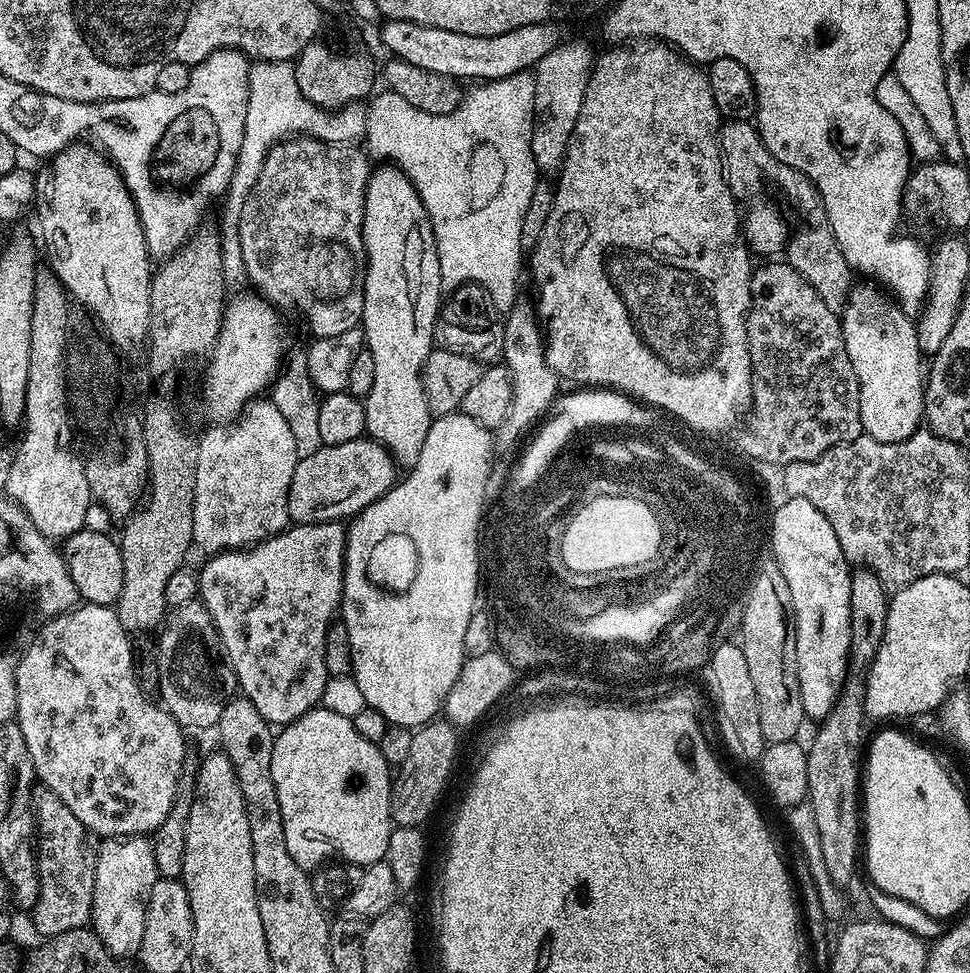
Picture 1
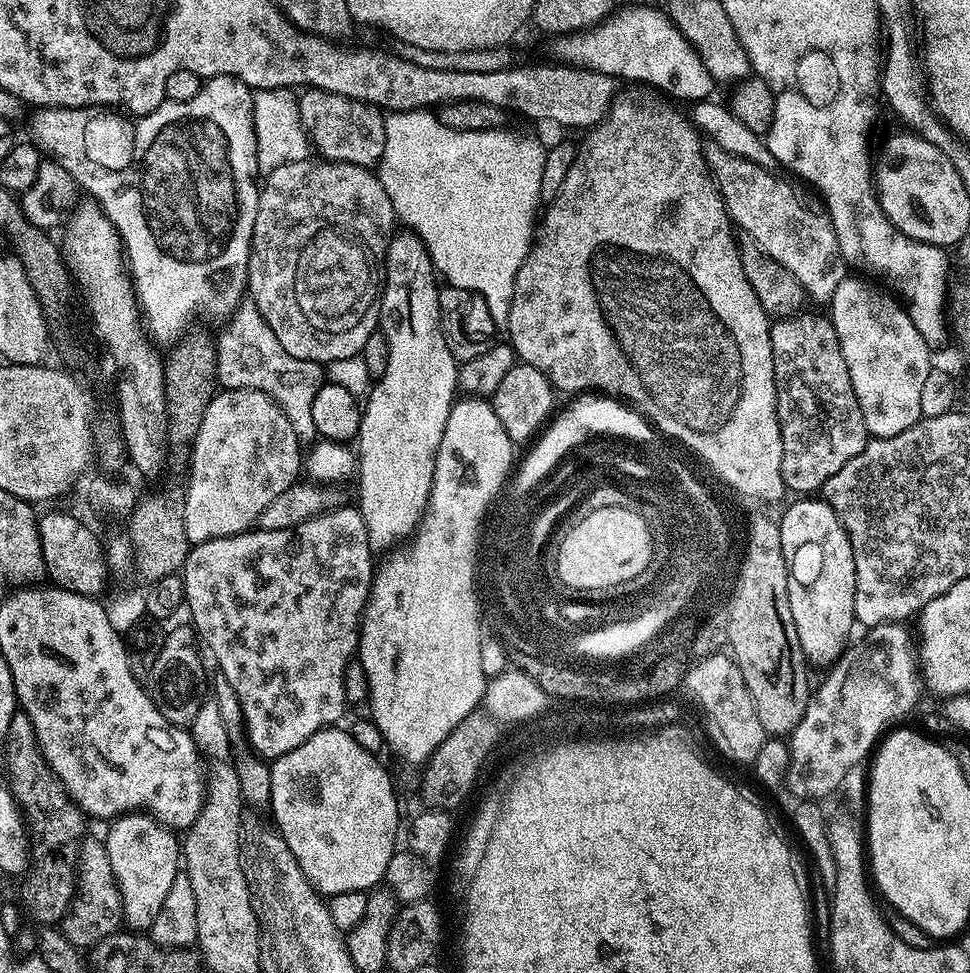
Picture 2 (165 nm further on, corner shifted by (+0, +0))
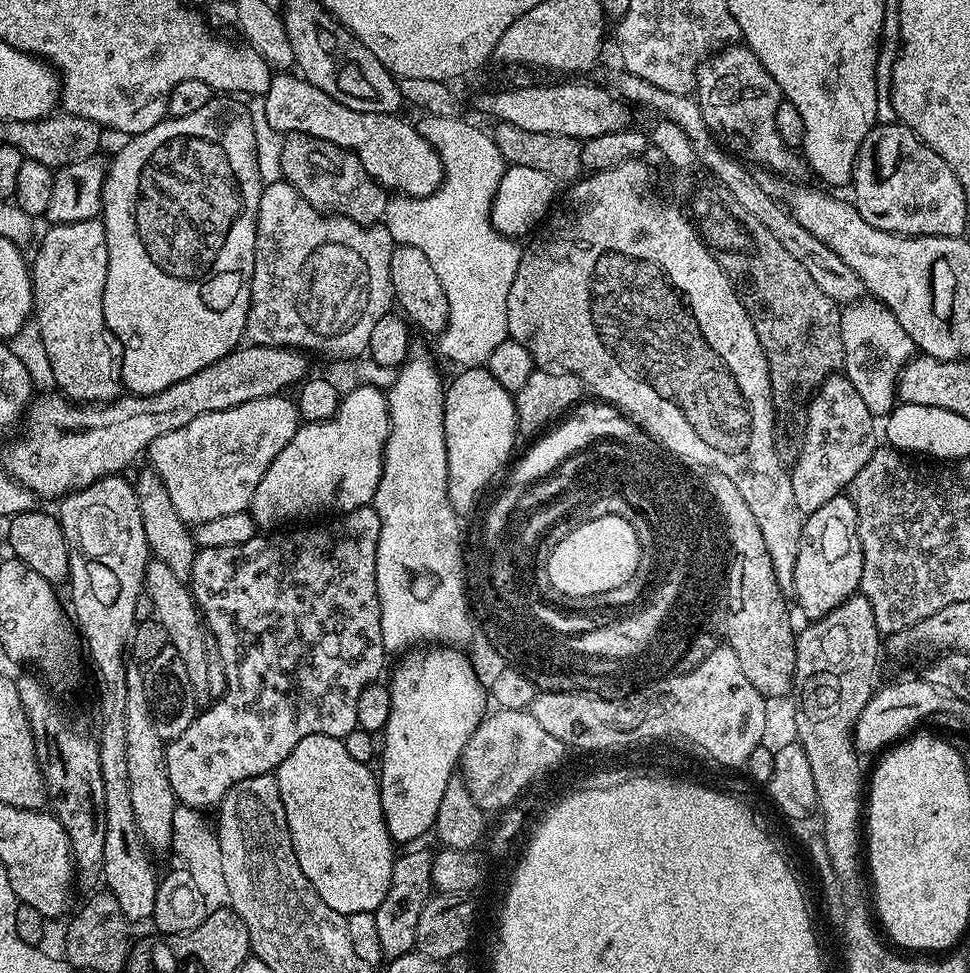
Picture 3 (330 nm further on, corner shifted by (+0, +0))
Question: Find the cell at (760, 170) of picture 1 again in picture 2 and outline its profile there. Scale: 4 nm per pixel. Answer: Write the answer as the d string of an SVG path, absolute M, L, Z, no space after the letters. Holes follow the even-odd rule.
M712 141L703 143L704 161L716 183L728 217L755 241L761 251L786 266L804 288L805 295L829 303L838 282L847 279L845 262L832 223L823 211L814 210L773 171L738 155L732 155Z

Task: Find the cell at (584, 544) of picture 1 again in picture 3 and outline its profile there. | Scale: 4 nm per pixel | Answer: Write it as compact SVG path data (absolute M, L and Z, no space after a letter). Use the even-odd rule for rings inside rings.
M606 516L595 518L594 521L587 521L585 525L581 525L572 533L555 541L552 544L552 553L546 561L546 567L552 587L565 598L592 597L594 595L602 596L604 591L615 588L623 589L627 586L639 568L639 560L640 544L634 527L624 517Z

